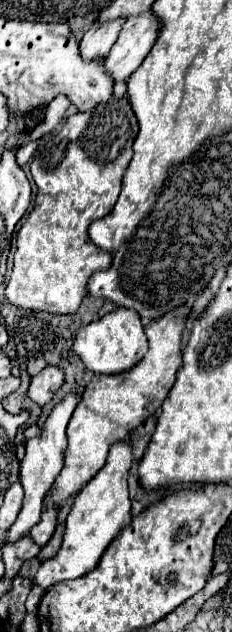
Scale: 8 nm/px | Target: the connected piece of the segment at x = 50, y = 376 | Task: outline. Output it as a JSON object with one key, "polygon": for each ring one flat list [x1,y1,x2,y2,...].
{"polygon":[[46,366,38,376,32,376,28,396,38,406,44,406,52,400,54,392,64,384,64,370,60,366]]}

